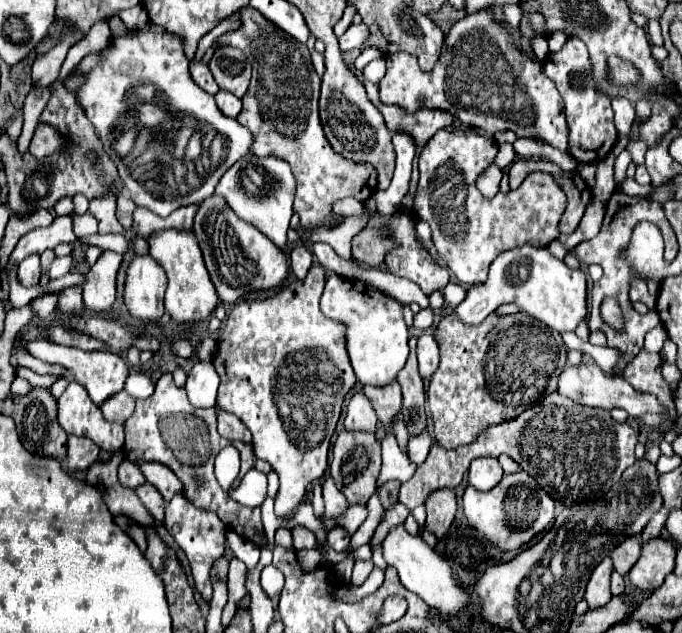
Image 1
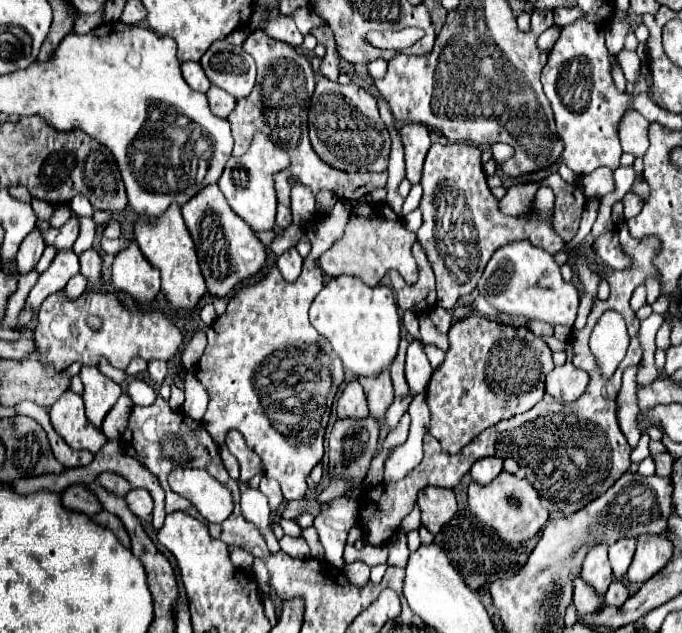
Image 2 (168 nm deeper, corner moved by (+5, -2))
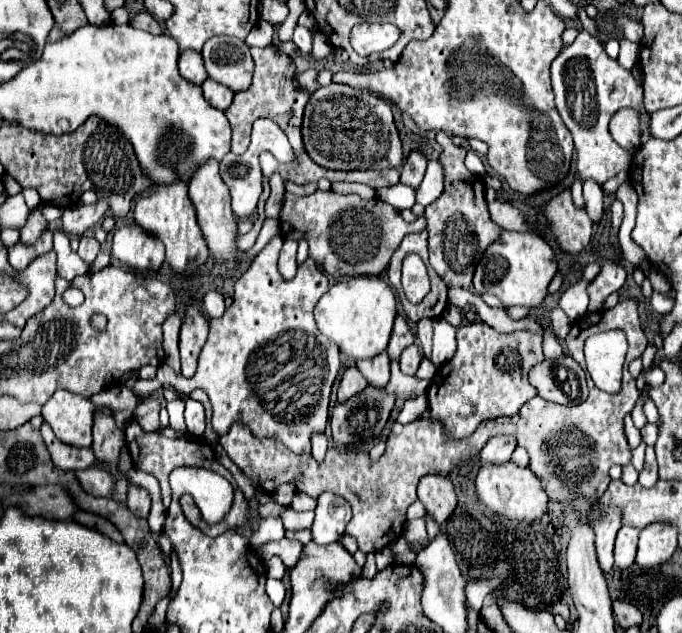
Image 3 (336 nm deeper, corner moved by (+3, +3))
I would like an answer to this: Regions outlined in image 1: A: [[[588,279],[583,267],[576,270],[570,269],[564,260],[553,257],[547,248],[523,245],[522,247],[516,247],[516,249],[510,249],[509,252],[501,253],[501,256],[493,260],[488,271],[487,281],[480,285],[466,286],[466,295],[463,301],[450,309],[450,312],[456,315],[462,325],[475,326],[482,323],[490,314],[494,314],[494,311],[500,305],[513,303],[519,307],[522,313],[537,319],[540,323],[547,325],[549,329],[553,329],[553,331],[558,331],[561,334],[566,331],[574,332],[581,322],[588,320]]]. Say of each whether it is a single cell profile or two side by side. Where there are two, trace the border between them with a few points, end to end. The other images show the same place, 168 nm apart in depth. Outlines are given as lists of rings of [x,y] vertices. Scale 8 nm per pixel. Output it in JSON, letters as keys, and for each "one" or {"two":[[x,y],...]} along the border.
{"A":"one"}

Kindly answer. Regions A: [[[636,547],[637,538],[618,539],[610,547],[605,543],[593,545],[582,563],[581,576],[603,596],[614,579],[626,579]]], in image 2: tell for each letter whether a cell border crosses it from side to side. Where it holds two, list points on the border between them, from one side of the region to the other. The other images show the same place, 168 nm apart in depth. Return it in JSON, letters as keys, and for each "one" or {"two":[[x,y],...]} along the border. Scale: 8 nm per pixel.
{"A":{"two":[[609,547],[608,562],[614,578]]}}

